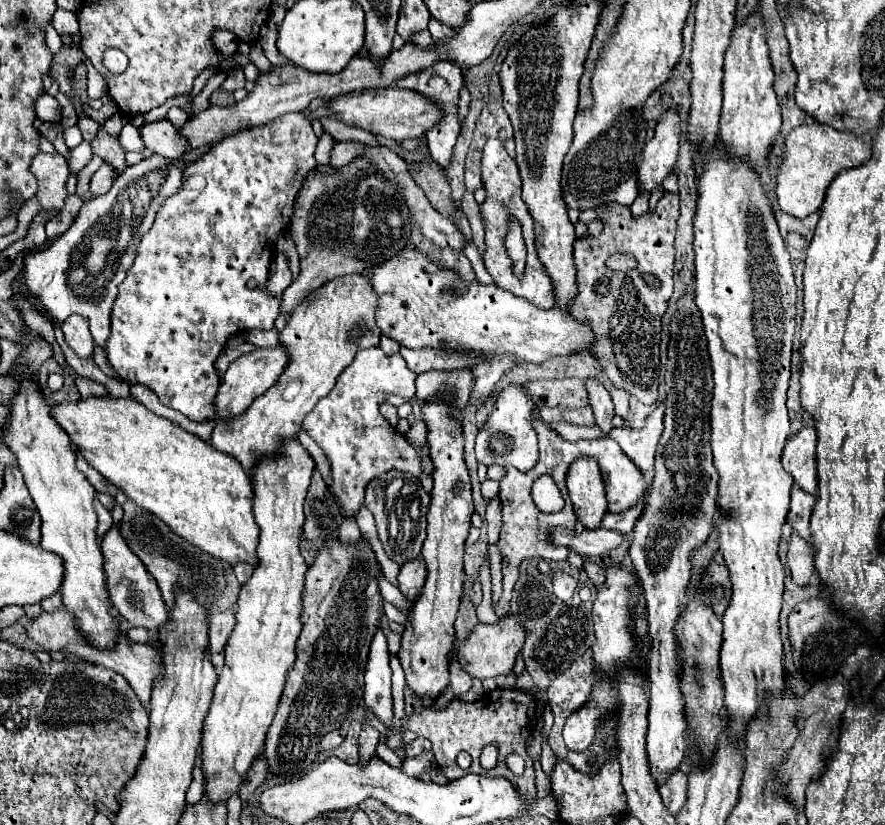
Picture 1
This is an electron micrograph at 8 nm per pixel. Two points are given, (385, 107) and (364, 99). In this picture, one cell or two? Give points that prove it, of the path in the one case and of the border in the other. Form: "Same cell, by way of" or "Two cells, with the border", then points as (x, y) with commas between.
Same cell, by way of (376, 107)

